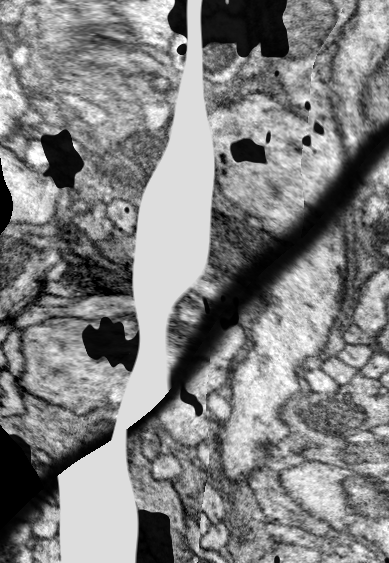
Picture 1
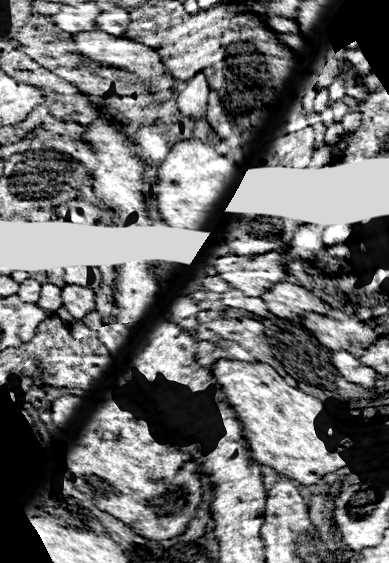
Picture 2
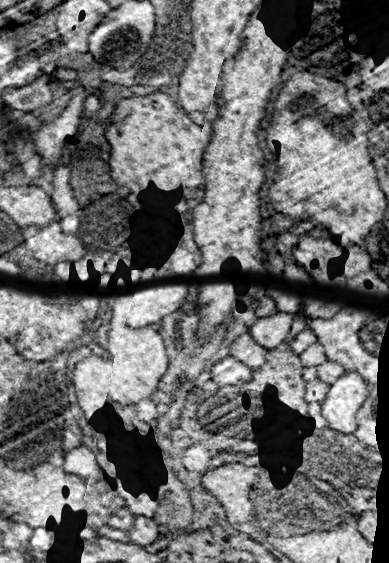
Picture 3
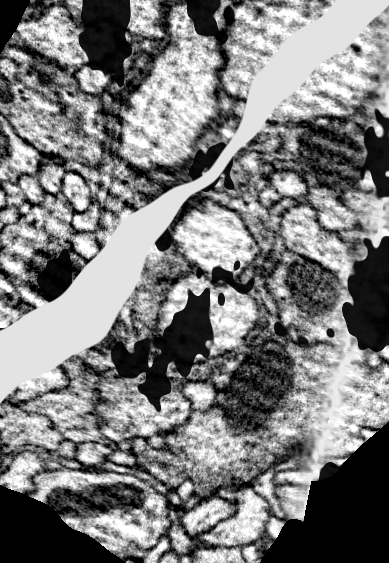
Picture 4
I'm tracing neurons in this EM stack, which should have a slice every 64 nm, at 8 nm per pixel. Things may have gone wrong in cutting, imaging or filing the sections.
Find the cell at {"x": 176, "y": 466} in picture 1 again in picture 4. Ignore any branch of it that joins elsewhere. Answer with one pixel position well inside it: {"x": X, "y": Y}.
{"x": 202, "y": 396}

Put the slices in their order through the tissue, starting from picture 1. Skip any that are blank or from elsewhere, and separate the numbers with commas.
1, 2, 3, 4

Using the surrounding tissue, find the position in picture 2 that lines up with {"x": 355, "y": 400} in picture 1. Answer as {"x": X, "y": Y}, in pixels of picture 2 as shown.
{"x": 30, "y": 207}

